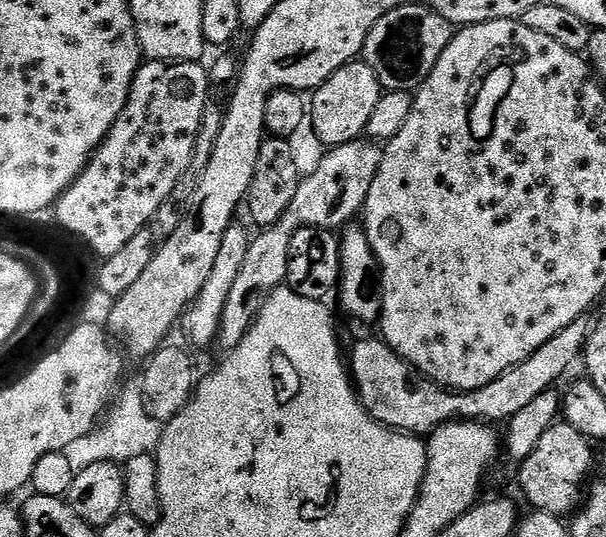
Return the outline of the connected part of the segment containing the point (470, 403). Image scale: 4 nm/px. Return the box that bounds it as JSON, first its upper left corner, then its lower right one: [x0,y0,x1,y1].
[347,316,590,436]

